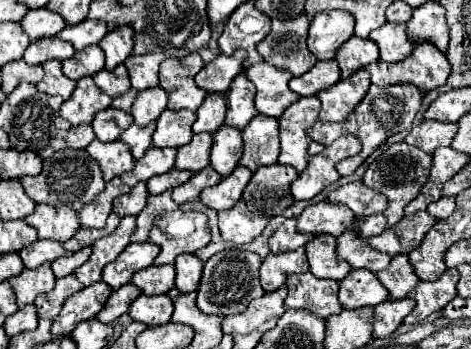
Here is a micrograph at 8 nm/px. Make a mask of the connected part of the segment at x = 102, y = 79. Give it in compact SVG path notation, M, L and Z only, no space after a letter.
M118 65L114 71L98 71L94 77L94 83L98 85L98 89L106 95L110 95L112 99L114 97L120 97L124 95L128 89L130 89L130 77L128 77L128 71L124 65Z

